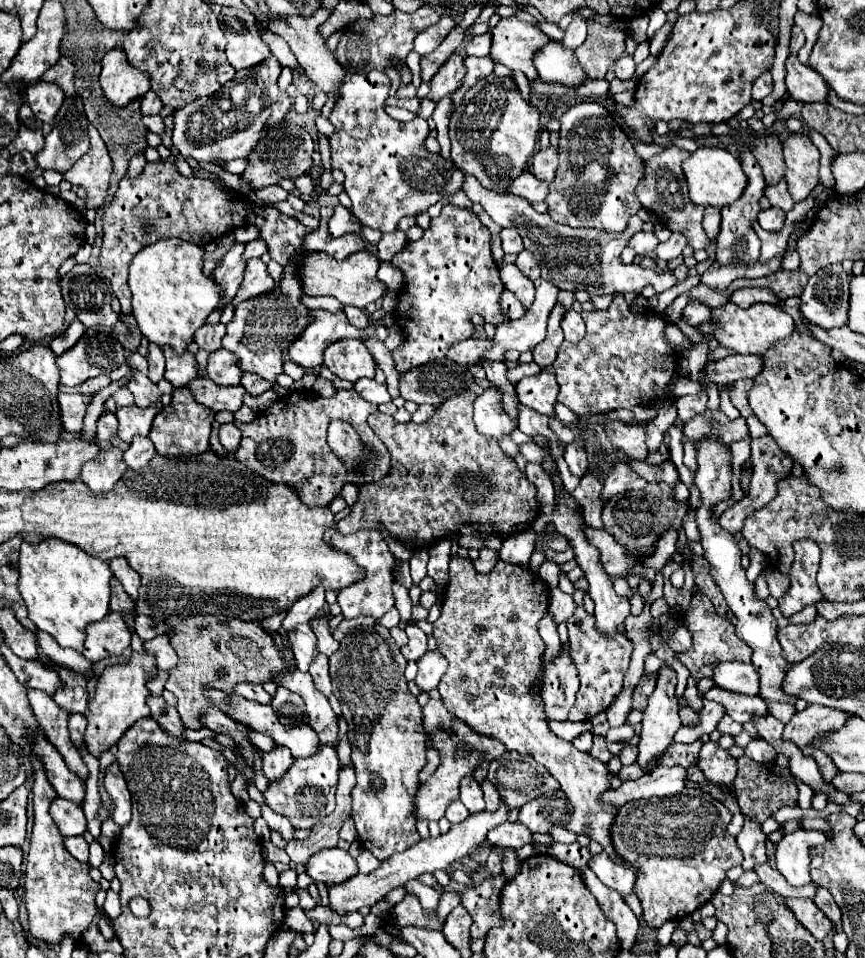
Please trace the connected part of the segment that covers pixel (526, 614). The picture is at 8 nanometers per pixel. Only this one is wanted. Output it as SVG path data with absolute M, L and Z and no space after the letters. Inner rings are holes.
M458 555L450 559L450 581L446 583L446 591L440 595L442 613L434 623L434 631L432 631L438 641L436 649L448 661L448 671L444 673L438 685L444 707L460 721L464 721L472 731L500 739L506 749L518 751L520 755L530 755L534 757L534 761L542 763L550 771L550 775L560 783L560 789L566 793L566 797L572 803L572 817L568 823L568 831L576 835L586 833L590 839L598 841L604 847L604 851L610 855L612 861L632 869L616 855L610 841L610 827L616 815L616 807L600 801L600 795L606 789L610 789L610 775L606 765L578 751L572 743L556 737L548 727L542 697L532 697L532 683L540 681L540 675L542 675L540 661L546 649L536 625L548 611L548 595L550 595L548 585L538 575L534 575L528 567L512 565L506 561L498 561L488 575L478 575L478 577L476 575L478 573L474 571L472 561L464 561Z

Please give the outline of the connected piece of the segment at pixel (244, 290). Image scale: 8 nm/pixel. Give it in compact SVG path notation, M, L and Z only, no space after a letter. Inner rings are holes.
M250 259L246 263L244 281L242 281L236 297L232 299L232 307L236 309L242 301L270 293L272 289L274 289L274 281L266 271L266 263L262 263L262 259Z

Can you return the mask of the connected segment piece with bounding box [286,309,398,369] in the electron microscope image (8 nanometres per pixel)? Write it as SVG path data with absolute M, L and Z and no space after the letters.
M312 309L312 323L308 323L308 327L300 333L300 339L296 339L296 343L292 343L292 347L288 347L286 353L296 365L304 369L314 369L322 365L324 349L330 343L344 337L362 340L364 335L375 335L378 325L389 325L389 330L398 330L392 314L387 314L381 320L374 319L374 325L369 325L368 329L356 329L348 323L344 311L330 313L326 309Z

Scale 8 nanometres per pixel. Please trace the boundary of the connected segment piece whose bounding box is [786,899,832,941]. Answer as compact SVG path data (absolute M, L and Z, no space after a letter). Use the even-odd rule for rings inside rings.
M786 899L786 907L794 913L794 917L816 937L816 939L824 939L830 929L832 923L828 921L828 917L822 915L822 911L814 905L814 901L808 899Z

